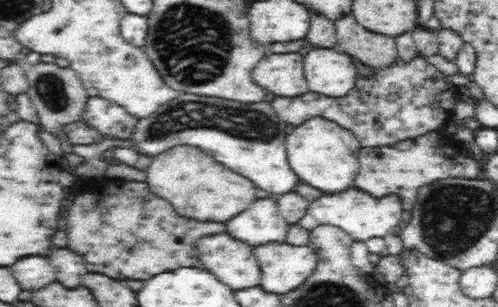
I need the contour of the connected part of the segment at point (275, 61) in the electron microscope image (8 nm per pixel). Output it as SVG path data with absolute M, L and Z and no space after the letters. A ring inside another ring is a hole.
M301 53L266 55L253 70L253 81L276 97L293 99L310 92Z

